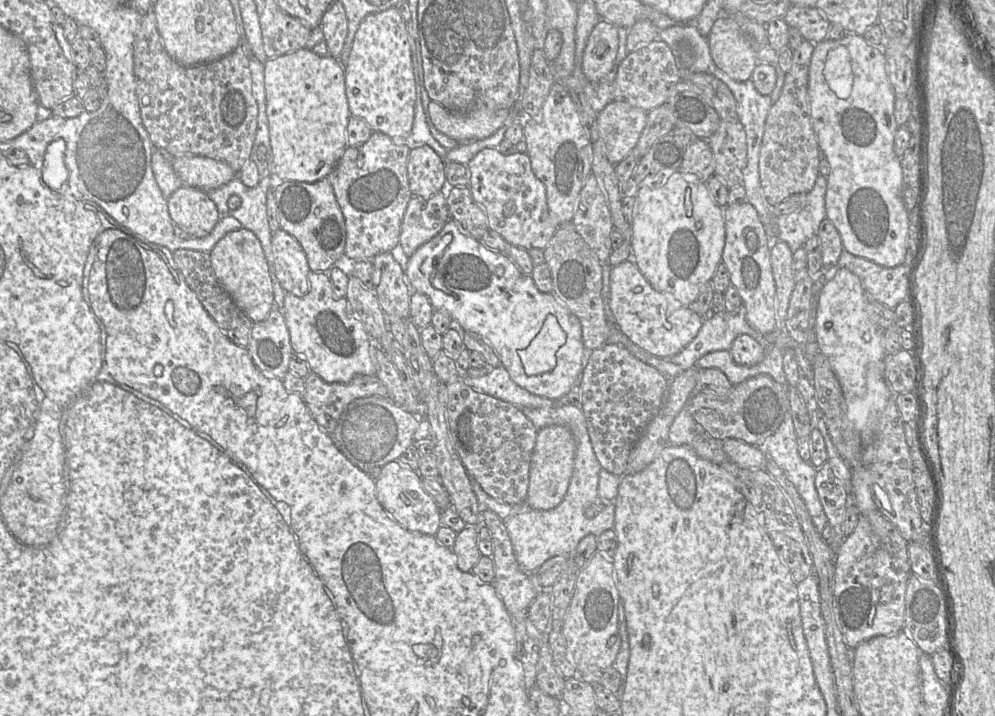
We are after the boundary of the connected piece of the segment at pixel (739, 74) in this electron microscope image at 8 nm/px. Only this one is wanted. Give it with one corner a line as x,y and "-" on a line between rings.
719,16
708,35
716,66
737,81
751,79
758,59
741,24
732,16

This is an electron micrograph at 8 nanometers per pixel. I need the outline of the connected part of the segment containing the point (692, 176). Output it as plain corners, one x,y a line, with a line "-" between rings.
697,138
686,147
678,171
686,181
692,183
705,183
715,174
713,153
706,139

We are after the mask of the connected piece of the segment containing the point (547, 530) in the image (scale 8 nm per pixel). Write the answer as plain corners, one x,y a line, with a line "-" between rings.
568,404
567,407
558,411
526,408
524,412
538,430
554,425
567,427
576,443
573,472
562,502
551,510
539,511
531,508
528,512
519,513
503,520
516,560
520,567
529,574
552,557
572,553
585,536
589,534
599,536
604,531
613,529
616,505
614,501
605,501
606,506
594,518
587,518
584,514
585,509
599,497
598,484
602,467
593,451
581,409

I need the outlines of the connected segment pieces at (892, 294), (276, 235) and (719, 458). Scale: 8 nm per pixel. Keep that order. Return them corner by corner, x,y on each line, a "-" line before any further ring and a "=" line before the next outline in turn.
844,249
838,261
838,268
848,269
856,275
871,300
895,309
900,303
906,301
907,272
912,255
913,250
907,251
904,264
884,267
=
280,229
272,234
275,275
288,293
303,297
309,291
310,268
306,254
298,241
=
686,407
675,417
669,430
668,444
688,446
700,458
716,463
733,463
723,452
721,441
707,434

